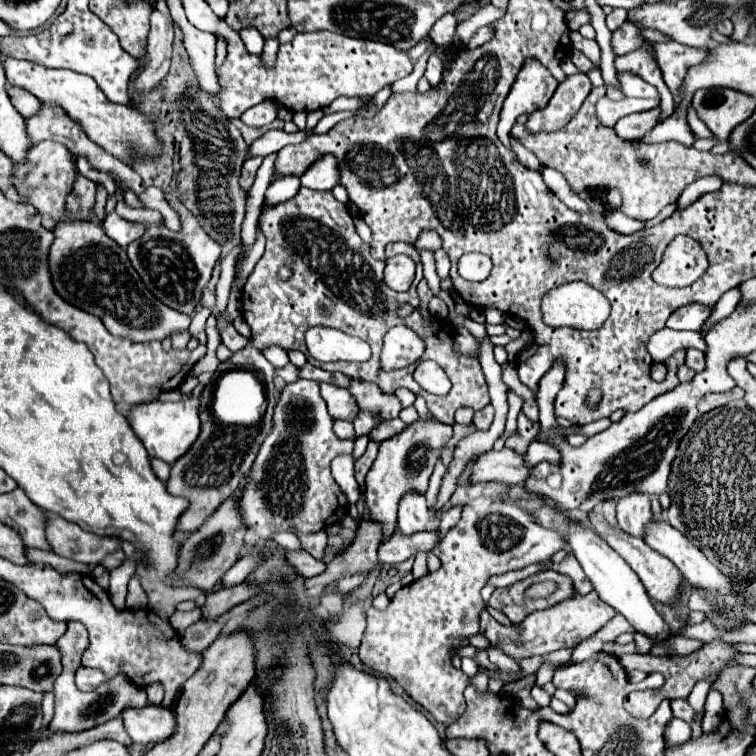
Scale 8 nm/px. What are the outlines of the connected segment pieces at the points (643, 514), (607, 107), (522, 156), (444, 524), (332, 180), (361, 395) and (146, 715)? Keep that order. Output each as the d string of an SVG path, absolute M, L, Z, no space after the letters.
M628 495L618 501L618 527L638 539L646 537L646 525L654 521L648 495Z
M608 97L600 99L600 105L596 105L596 117L602 125L614 127L618 119L626 117L628 113L638 113L638 111L650 111L660 107L660 97L658 99L630 99L624 97L622 101L612 101Z
M510 135L510 148L516 153L518 161L525 167L537 171L540 171L541 167L543 168L539 159L512 135Z
M462 505L454 506L442 515L438 529L438 543L430 552L433 552L434 549L440 545L440 541L442 541L444 535L446 535L452 527L457 525L458 521L461 519L462 508Z
M324 155L300 177L300 185L310 187L314 191L324 191L324 189L330 191L332 187L338 185L338 179L340 171L336 159L332 155Z
M352 379L348 385L348 391L356 399L360 411L380 415L380 421L390 421L398 417L402 409L396 395L382 395L382 391L378 391L378 387L370 381Z
M142 707L142 709L126 709L122 711L122 719L126 723L126 731L134 743L162 743L176 733L174 713L170 709L158 707Z

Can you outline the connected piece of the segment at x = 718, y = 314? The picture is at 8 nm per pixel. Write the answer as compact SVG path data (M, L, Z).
M735 287L727 291L716 303L714 315L710 315L710 323L706 323L704 331L706 331L706 329L710 329L710 327L714 325L714 321L718 321L718 319L722 319L722 317L730 315L738 305L740 299L741 292L739 290L739 287Z

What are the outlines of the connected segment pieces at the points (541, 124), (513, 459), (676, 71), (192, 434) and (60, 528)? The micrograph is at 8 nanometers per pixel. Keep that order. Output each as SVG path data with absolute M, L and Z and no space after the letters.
M574 73L574 75L566 77L558 85L558 89L552 95L552 99L548 101L548 105L530 115L526 127L530 131L556 131L556 129L564 127L578 113L578 109L582 107L590 89L592 89L590 79L584 73Z
M510 449L502 451L490 451L480 455L470 473L470 483L488 483L488 481L500 481L506 485L524 483L530 469L524 465L524 457L516 455Z
M656 43L654 45L656 61L662 69L662 77L674 95L676 107L682 105L682 95L684 95L684 77L686 71L694 65L700 65L706 57L706 49L696 49L696 47L686 47L682 43Z
M184 393L180 401L168 401L168 403L150 401L144 405L134 405L128 421L134 433L140 437L140 441L146 443L148 455L172 465L192 447L192 443L200 435L200 411L198 409L200 409L200 399L194 397L192 393Z
M46 513L46 541L52 553L90 567L98 565L106 555L120 547L118 539L102 539L100 535L82 531L76 523L70 523L54 513Z

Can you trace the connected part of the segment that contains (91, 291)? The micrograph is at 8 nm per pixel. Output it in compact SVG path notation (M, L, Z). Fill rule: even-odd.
M58 221L52 233L54 241L48 253L48 269L56 293L70 305L100 317L112 335L126 335L136 343L144 343L188 329L190 317L172 311L146 289L126 251L114 243L100 225L92 221Z

